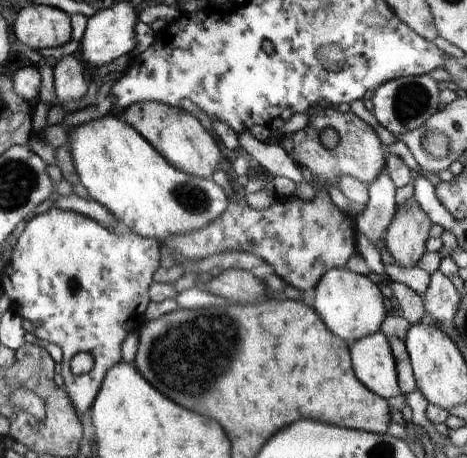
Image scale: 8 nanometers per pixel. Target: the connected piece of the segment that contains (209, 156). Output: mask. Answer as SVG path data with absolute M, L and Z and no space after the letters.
M140 101L122 110L119 117L134 127L175 169L200 178L210 177L219 169L222 153L214 137L186 110L154 101Z

